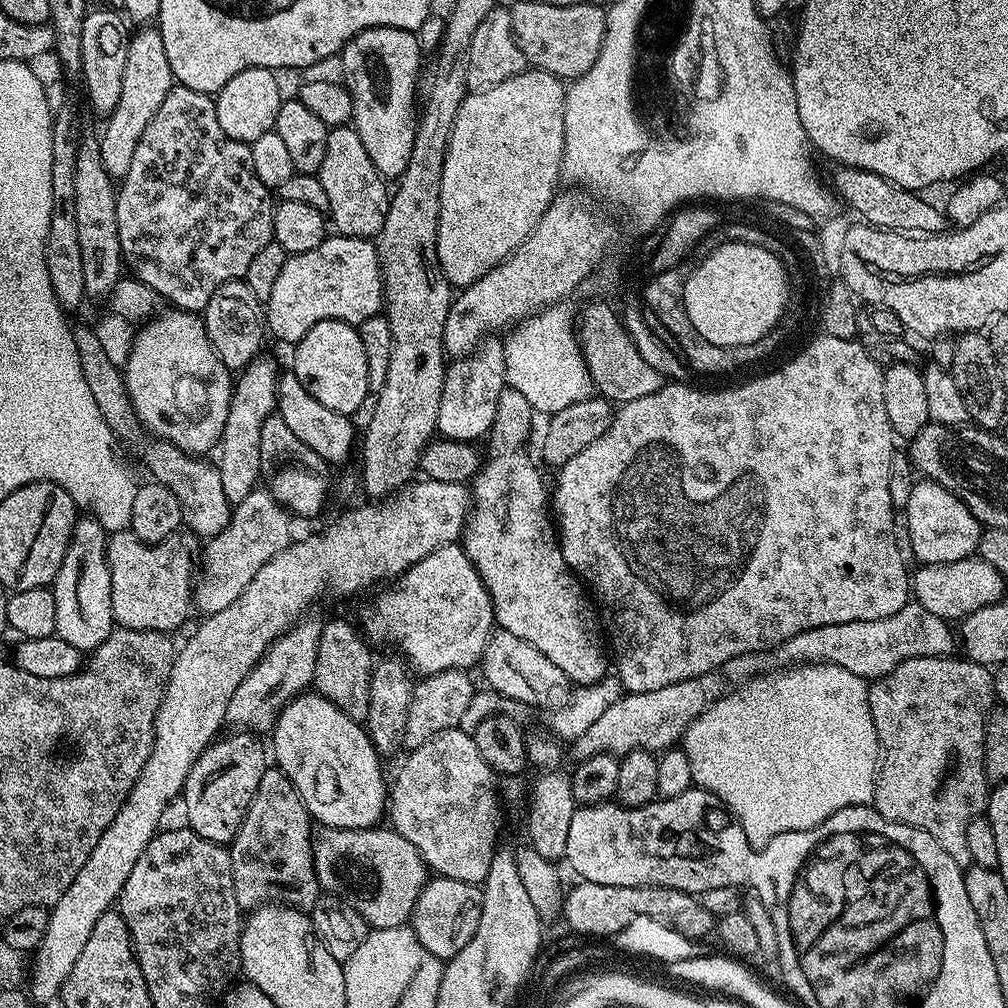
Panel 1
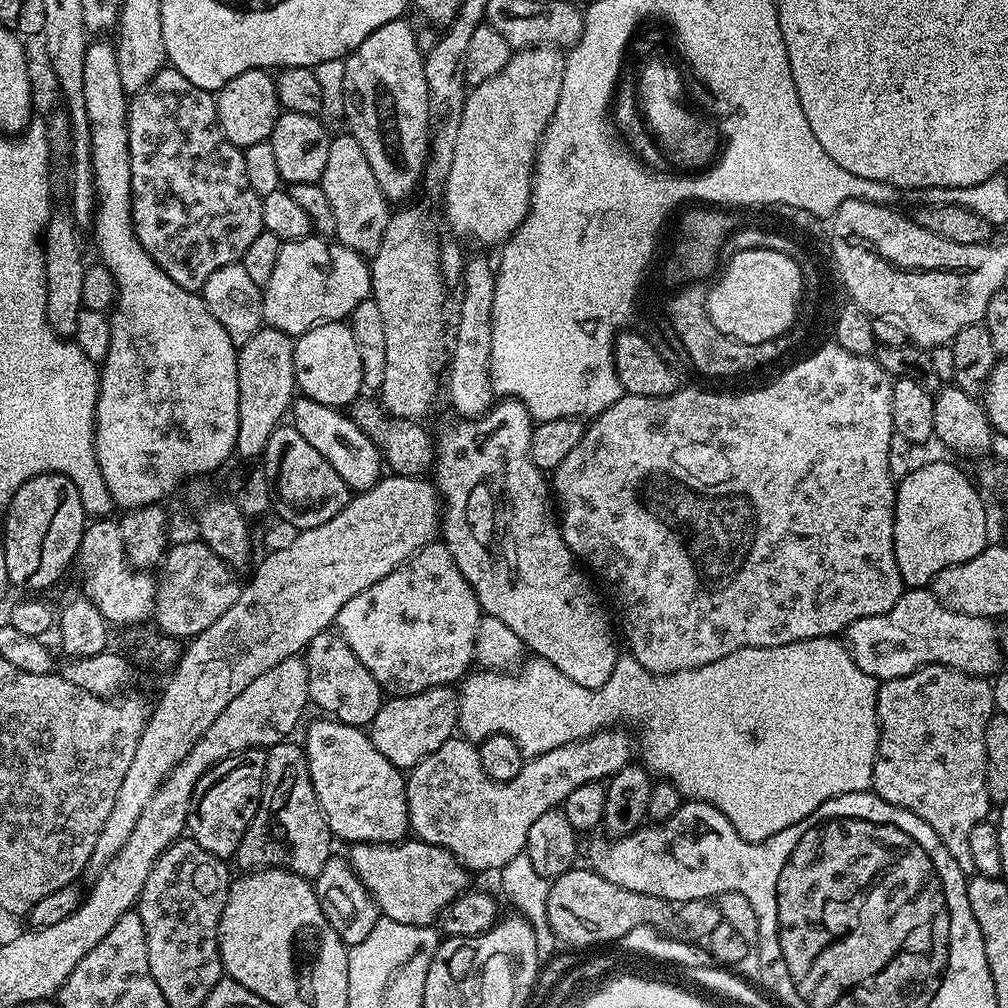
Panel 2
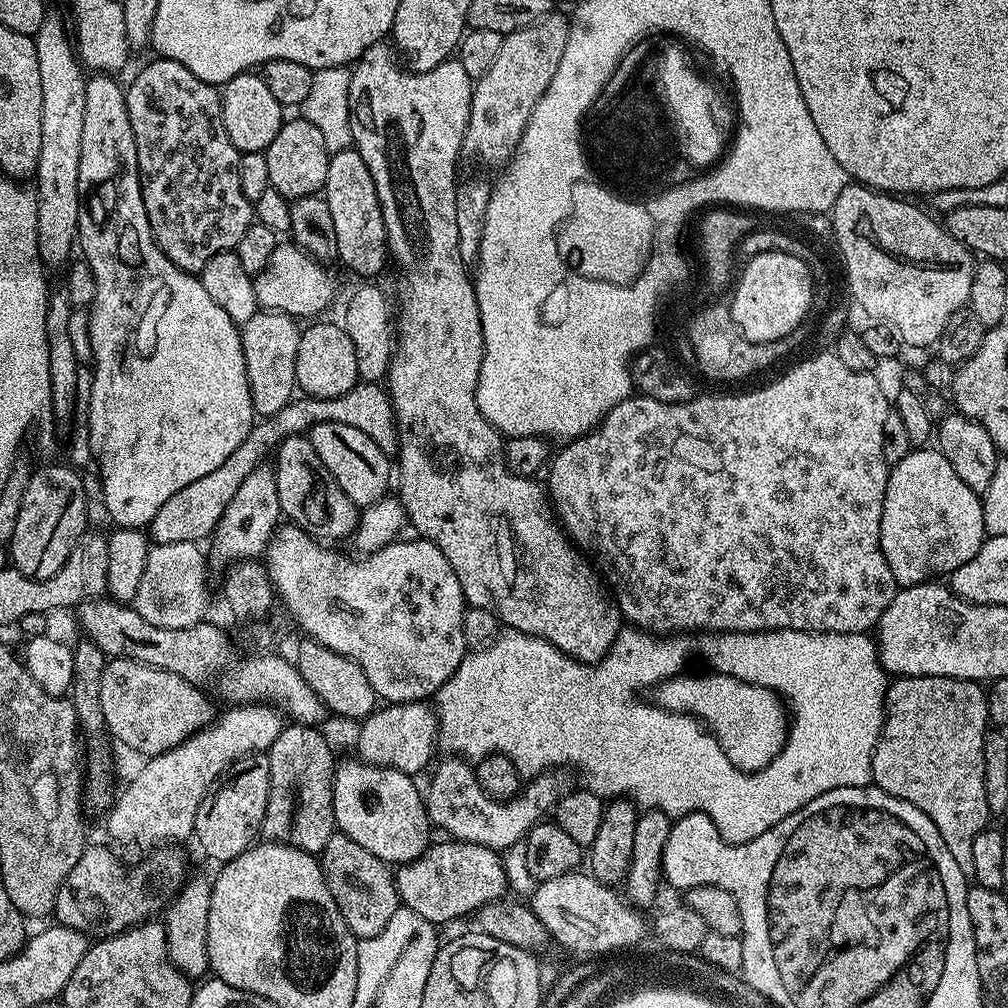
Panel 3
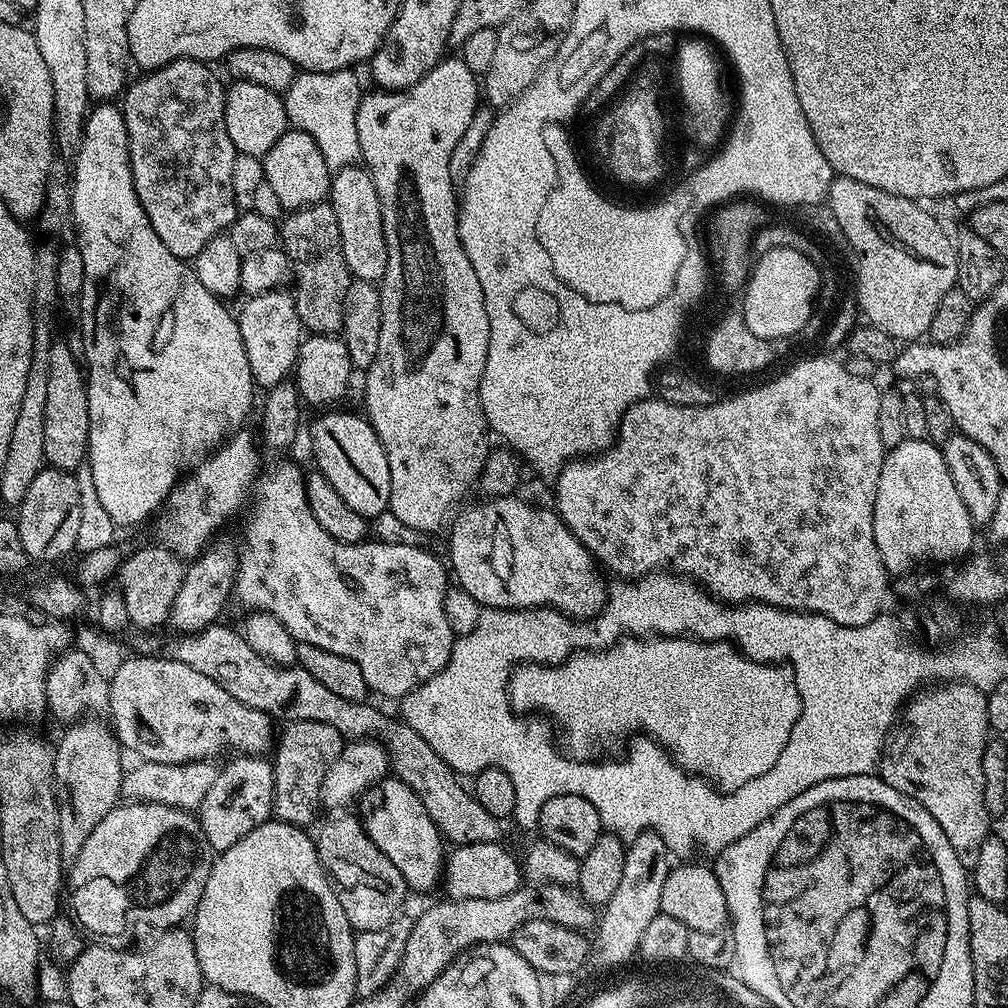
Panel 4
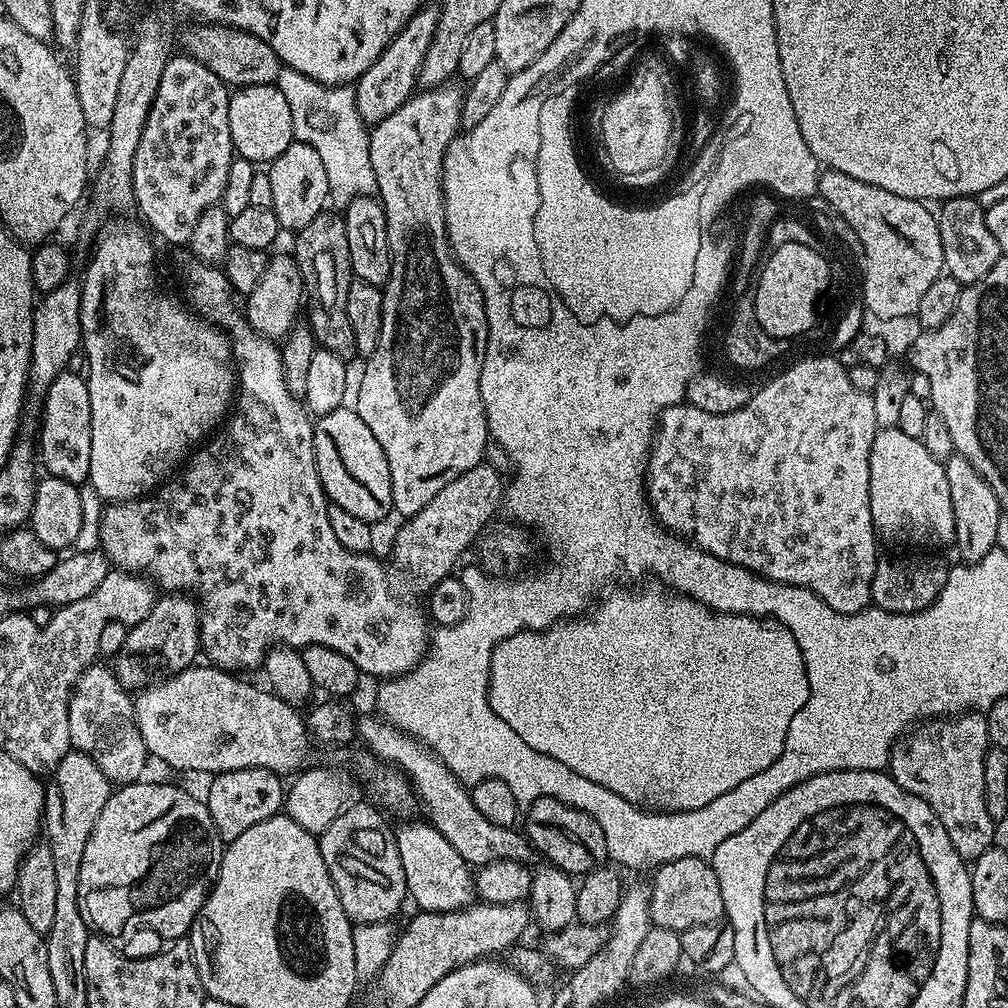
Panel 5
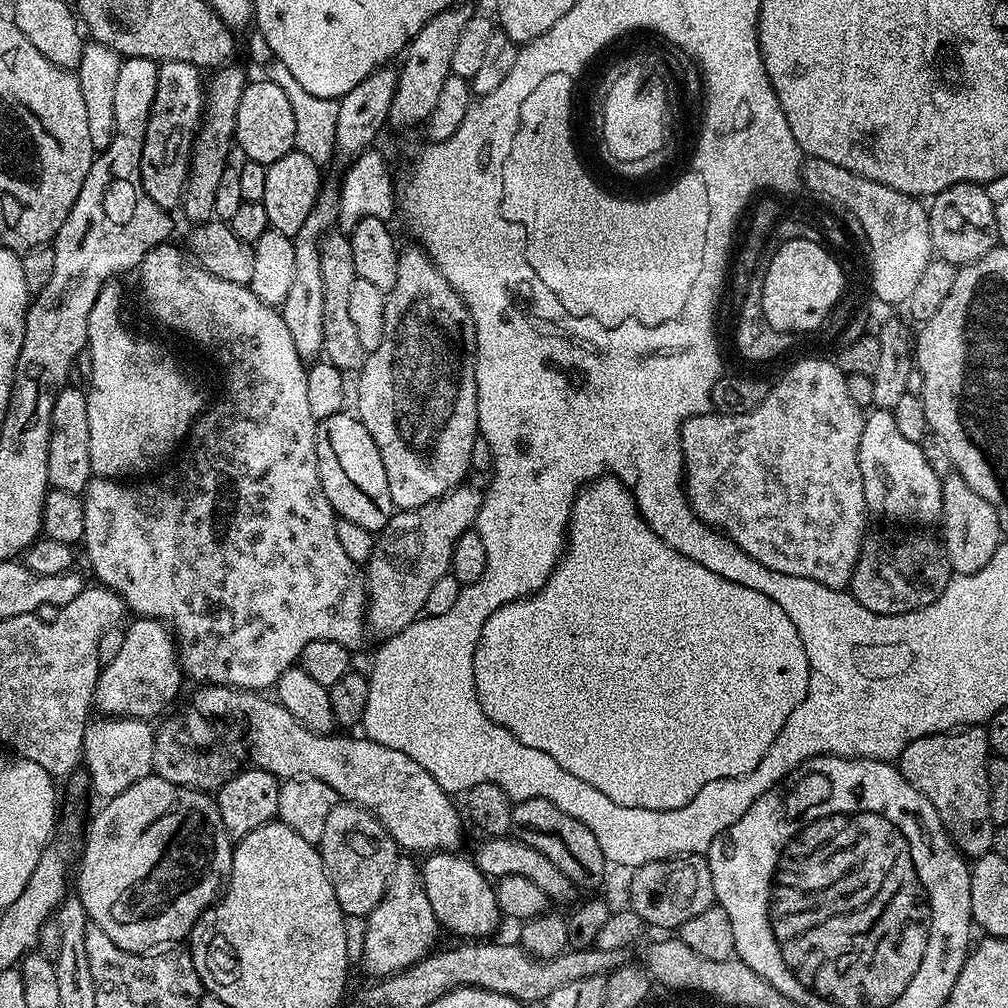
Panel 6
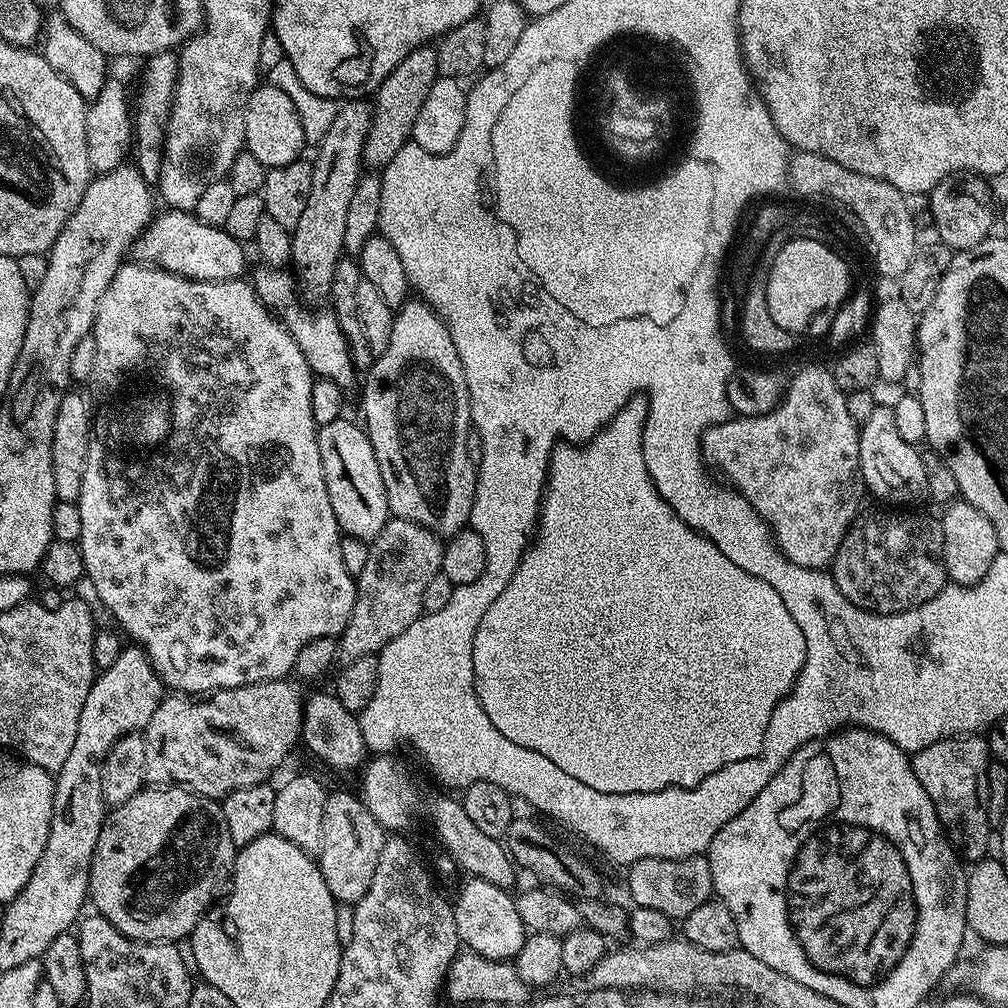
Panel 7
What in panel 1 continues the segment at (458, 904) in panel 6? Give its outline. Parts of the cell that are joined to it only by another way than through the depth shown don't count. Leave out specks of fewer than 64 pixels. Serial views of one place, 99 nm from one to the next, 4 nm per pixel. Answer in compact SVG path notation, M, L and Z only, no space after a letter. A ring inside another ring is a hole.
M315 694L295 696L281 710L270 739L275 763L288 775L298 790L300 800L307 806L309 816L317 825L326 828L375 828L383 821L380 819L385 819L390 788L386 780L384 784L384 772L380 769L382 757L372 745L372 739L361 721L351 720L342 714L334 702Z

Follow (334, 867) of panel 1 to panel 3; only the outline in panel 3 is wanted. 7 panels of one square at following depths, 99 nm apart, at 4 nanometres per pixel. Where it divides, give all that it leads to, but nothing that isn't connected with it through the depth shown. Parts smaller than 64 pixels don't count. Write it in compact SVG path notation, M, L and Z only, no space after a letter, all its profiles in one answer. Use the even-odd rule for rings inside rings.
M448 838L445 841L445 844L433 843L421 856L399 865L394 872L401 905L437 926L448 924L467 912L468 915L475 913L484 904L503 900L509 891L502 856L497 849L465 840Z

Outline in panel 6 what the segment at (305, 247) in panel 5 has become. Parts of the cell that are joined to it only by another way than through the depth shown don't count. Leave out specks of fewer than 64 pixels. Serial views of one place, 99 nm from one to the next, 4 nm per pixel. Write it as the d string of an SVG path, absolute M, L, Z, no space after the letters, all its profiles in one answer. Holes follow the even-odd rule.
M340 230L329 232L322 245L322 298L326 301L326 311L322 314L322 356L345 374L361 370L367 356L350 317L350 293L356 277L351 239Z

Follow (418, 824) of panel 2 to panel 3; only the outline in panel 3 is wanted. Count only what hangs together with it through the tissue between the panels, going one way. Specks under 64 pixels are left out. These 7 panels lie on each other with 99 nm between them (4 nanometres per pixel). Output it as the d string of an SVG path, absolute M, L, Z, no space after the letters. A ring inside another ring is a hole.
M444 758L440 765L435 765L436 773L432 776L432 781L428 784L428 792L426 788L426 807L428 809L428 819L433 825L436 824L442 831L454 840L465 840L471 844L478 846L486 846L497 850L505 850L512 846L516 841L527 836L530 829L534 825L541 823L544 816L555 809L556 804L570 790L568 784L569 773L564 770L549 770L540 773L539 776L533 776L527 781L526 787L521 791L520 795L510 800L495 800L486 794L486 790L482 790L482 786L478 786L478 778L476 777L475 767L469 761L463 758Z

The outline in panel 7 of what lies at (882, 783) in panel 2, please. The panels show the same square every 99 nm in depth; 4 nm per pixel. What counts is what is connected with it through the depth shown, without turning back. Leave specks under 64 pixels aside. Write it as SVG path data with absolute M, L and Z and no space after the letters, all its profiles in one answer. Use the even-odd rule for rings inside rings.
M973 734L939 740L915 753L911 761L914 778L922 782L922 790L926 790L949 844L965 861L985 859L989 855L988 839L994 836L994 825L988 821L987 739Z

